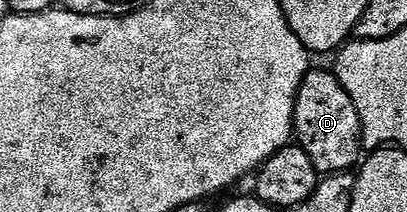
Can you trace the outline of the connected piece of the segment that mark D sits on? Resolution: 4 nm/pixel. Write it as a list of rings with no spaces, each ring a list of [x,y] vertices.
[[[310,69],[297,91],[297,108],[293,111],[295,142],[311,156],[319,172],[349,170],[363,158],[360,114],[353,97],[341,86],[332,69]]]

